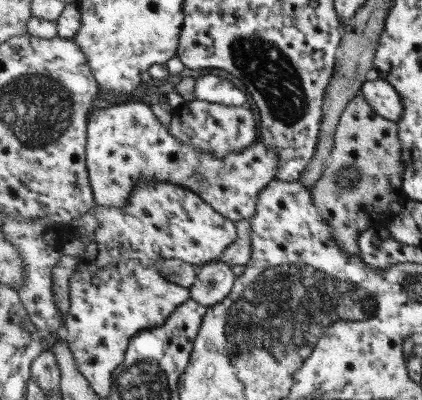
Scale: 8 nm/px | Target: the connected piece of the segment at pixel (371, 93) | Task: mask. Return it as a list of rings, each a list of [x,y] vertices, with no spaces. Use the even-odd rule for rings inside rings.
[[[373,75],[364,82],[361,93],[379,116],[396,123],[400,121],[404,113],[403,101],[390,82]]]

